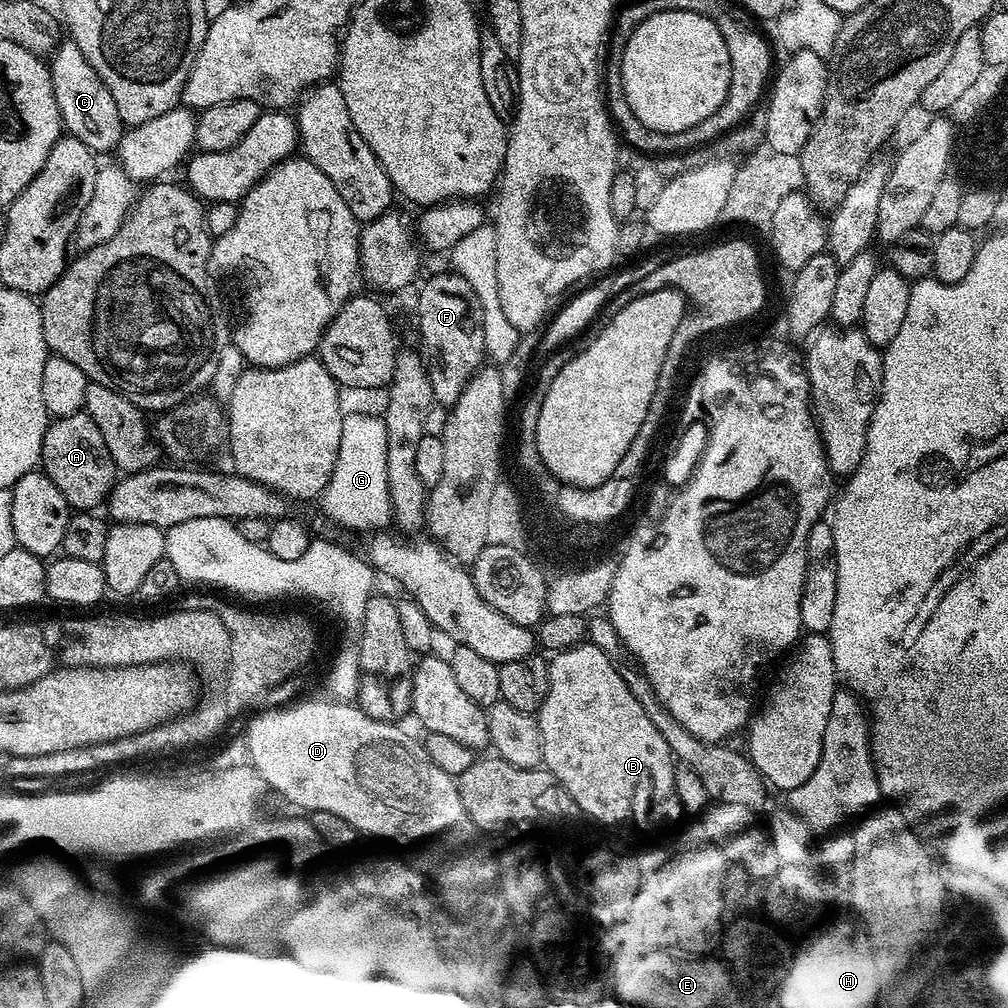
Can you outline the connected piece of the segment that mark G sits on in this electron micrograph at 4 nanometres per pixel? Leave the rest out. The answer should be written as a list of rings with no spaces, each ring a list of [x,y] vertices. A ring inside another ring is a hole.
[[[345,415],[339,454],[320,502],[325,512],[348,528],[381,529],[391,519],[386,481],[386,428],[378,416]]]

